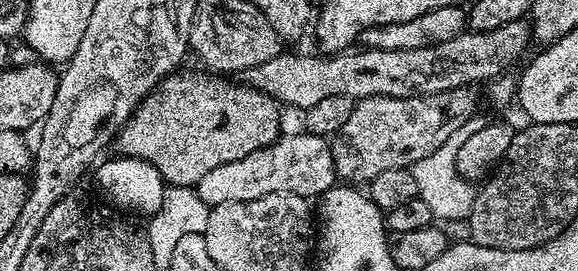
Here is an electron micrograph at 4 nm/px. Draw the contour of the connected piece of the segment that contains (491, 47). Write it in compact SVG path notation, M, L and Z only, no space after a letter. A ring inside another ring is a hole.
M527 20L515 21L514 23L506 23L502 27L494 27L494 31L482 31L481 33L465 31L446 43L438 43L437 45L431 45L430 47L418 47L414 51L382 51L381 49L360 47L355 51L345 51L331 55L319 55L320 57L307 57L304 53L288 53L288 51L281 51L274 59L262 63L258 67L250 67L244 74L242 74L242 77L251 89L257 89L266 95L270 95L281 106L287 107L287 105L293 105L294 108L300 109L299 111L306 111L310 107L314 107L314 103L320 102L321 99L330 99L333 95L346 95L346 99L350 99L354 103L366 99L367 97L425 97L426 95L434 95L435 93L450 91L451 89L476 87L479 86L479 81L484 81L483 83L491 82L493 79L501 76L506 70L509 70L506 68L508 68L514 61L518 60L519 57L527 51L528 41L531 42L532 40L533 36L529 22Z

